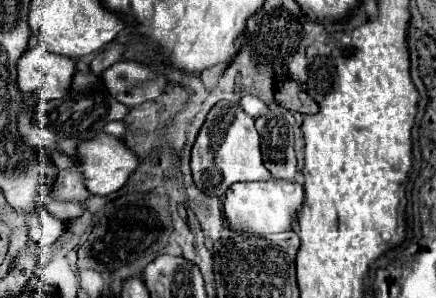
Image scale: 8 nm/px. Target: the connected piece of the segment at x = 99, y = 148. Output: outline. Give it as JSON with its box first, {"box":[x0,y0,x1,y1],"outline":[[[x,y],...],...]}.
{"box":[78,132,140,196],"outline":[[[104,132],[98,134],[94,140],[82,142],[78,146],[78,162],[80,162],[78,168],[82,168],[84,172],[84,182],[86,182],[88,192],[100,194],[100,196],[118,192],[128,182],[128,178],[138,170],[138,164],[140,164],[132,148],[128,148],[120,138],[104,134]]]}

